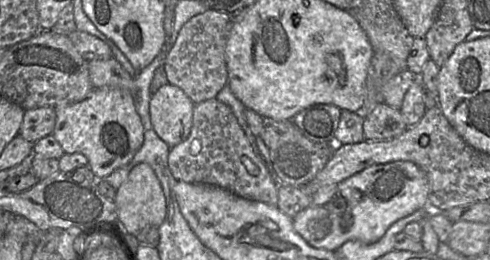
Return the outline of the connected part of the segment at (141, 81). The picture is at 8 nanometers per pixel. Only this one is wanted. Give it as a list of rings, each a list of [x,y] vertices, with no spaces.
[[[162,50],[152,63],[143,70],[137,72],[137,76],[135,77],[135,107],[145,130],[152,128],[150,118],[150,100],[152,94],[150,92],[150,85],[155,71],[163,65],[165,57],[166,51]]]

